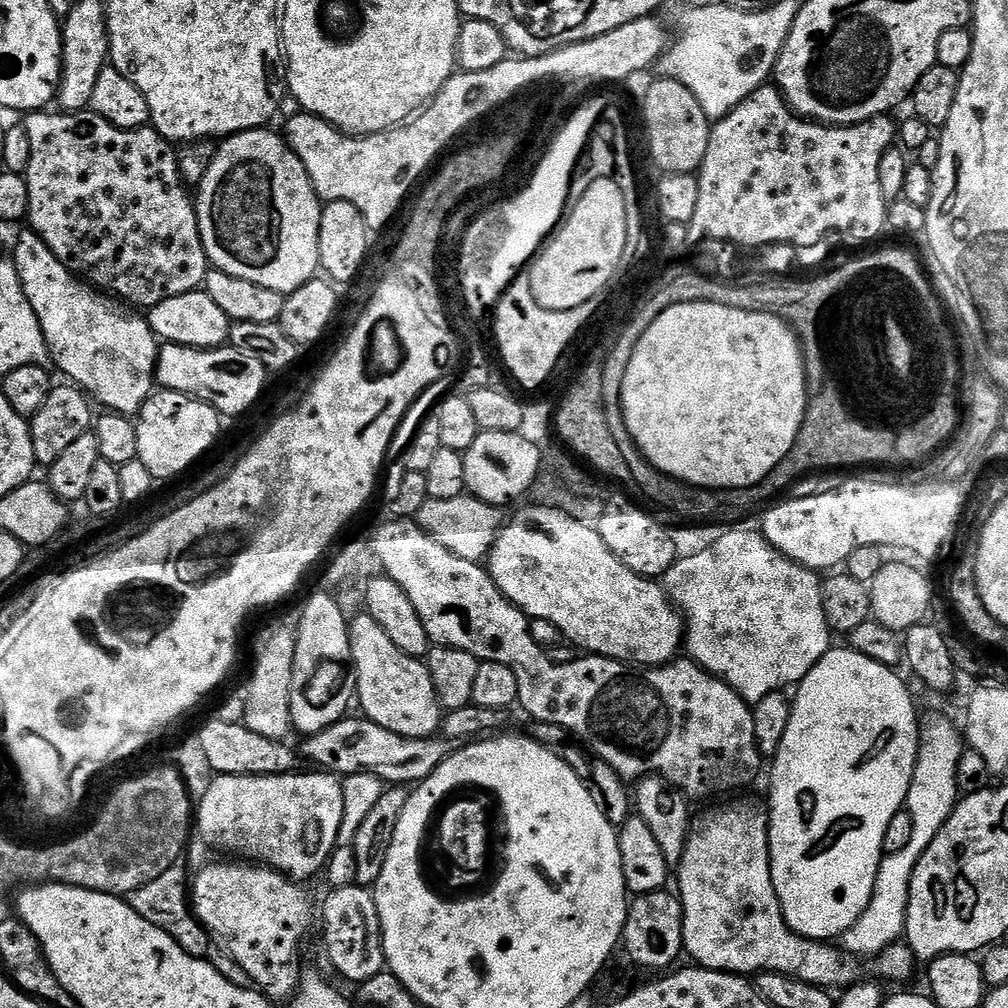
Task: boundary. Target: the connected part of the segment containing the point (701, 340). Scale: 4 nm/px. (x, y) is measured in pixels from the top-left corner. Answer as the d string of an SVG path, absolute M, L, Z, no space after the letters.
M690 302L670 306L670 310L658 314L655 322L644 329L642 338L630 358L630 364L626 366L626 376L622 378L620 416L623 428L628 431L633 445L640 449L640 455L645 456L663 476L671 476L673 480L678 480L681 484L691 484L694 488L709 490L754 488L757 484L765 483L778 466L778 462L782 462L782 458L790 454L804 421L808 389L804 370L804 349L796 329L787 320L769 312L738 310L714 302Z

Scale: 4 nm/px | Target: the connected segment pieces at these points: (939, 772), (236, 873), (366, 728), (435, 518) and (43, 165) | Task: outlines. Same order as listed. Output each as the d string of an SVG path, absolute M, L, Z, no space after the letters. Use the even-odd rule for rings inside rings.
M924 716L920 726L920 749L914 766L914 778L910 782L906 810L914 822L910 842L902 846L898 854L887 854L881 859L880 869L874 882L874 890L866 910L854 922L851 930L842 937L842 948L847 955L857 958L875 958L897 943L905 935L904 923L910 898L910 878L914 866L924 851L934 842L950 814L956 808L962 793L958 786L958 758L966 751L965 737L944 716Z
M248 862L228 863L232 864L210 863L191 881L192 911L205 929L224 943L223 951L250 974L259 991L273 1002L287 1001L295 993L302 975L302 968L296 965L296 955L300 952L300 939L312 924L312 900L300 889L303 887L299 883L290 882L289 877L273 868L253 866Z
M345 718L326 726L313 736L304 736L302 756L309 765L323 770L337 778L354 774L374 774L388 786L415 786L425 780L446 758L456 753L458 744L455 740L446 740L443 735L406 738L386 730L367 718L352 720ZM308 759L308 760L307 760Z
M465 494L458 498L434 498L422 502L422 510L418 510L415 521L418 527L426 530L450 554L458 554L458 558L467 560L483 561L492 551L496 535L506 523L506 516L497 505L487 504L471 494Z
M91 110L83 112L52 111L30 112L22 120L22 127L26 130L26 138L30 140L30 162L26 173L30 190L30 206L26 220L27 223L32 223L29 224L31 231L40 236L42 242L46 242L46 246L50 246L54 258L58 258L58 262L66 265L73 276L79 276L81 280L91 284L93 288L119 298L125 305L147 310L158 306L158 302L166 302L166 298L178 298L178 294L197 291L203 285L206 274L210 271L210 265L198 230L194 200L184 181L180 179L173 145L151 126L119 128L106 122L106 118L102 118Z

